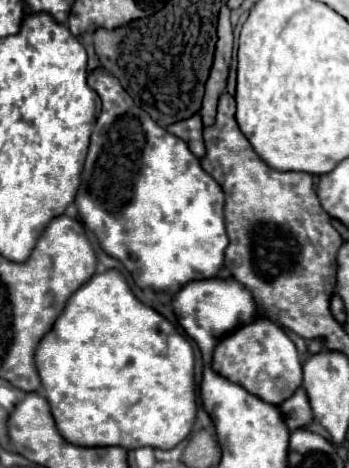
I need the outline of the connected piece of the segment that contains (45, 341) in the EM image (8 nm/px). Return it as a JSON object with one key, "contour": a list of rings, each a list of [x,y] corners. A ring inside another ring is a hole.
{"contour":[[[107,270],[103,274],[93,274],[87,284],[83,284],[65,304],[63,312],[55,320],[53,328],[41,338],[37,350],[35,350],[35,364],[41,376],[41,386],[43,386],[43,396],[51,404],[53,418],[57,422],[57,428],[61,436],[75,444],[75,446],[121,446],[121,448],[141,448],[141,446],[151,446],[151,448],[175,448],[183,438],[189,436],[193,424],[195,424],[195,378],[193,378],[193,348],[191,344],[177,332],[177,328],[163,318],[159,312],[155,312],[151,306],[145,306],[129,288],[125,276],[119,270]]]}

